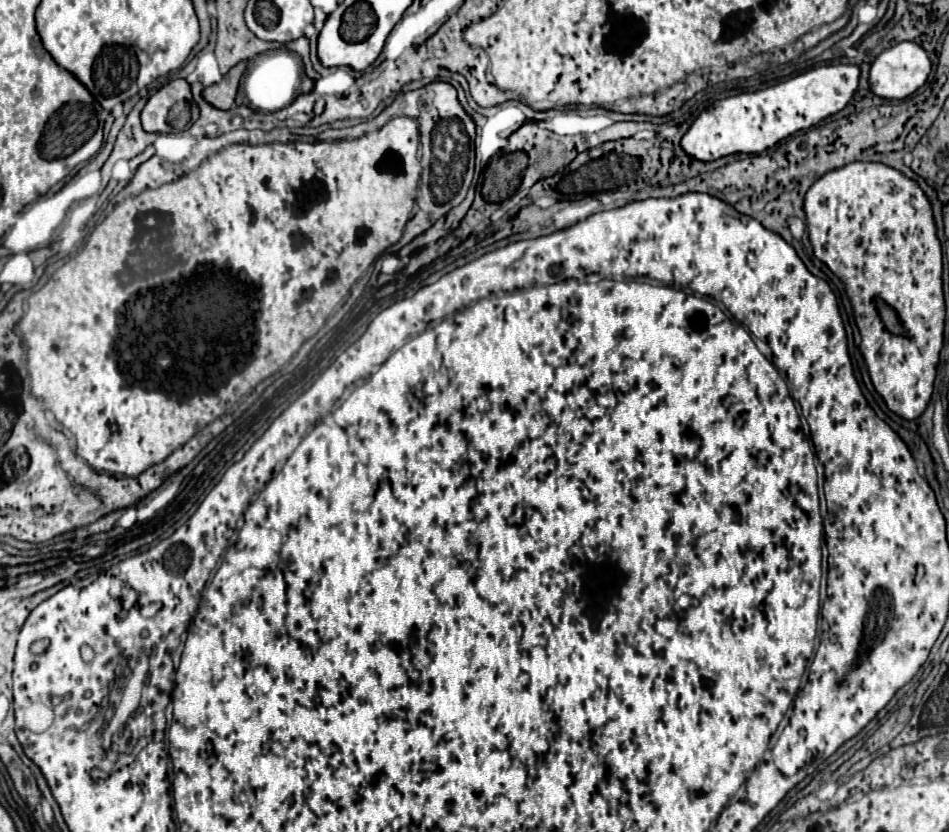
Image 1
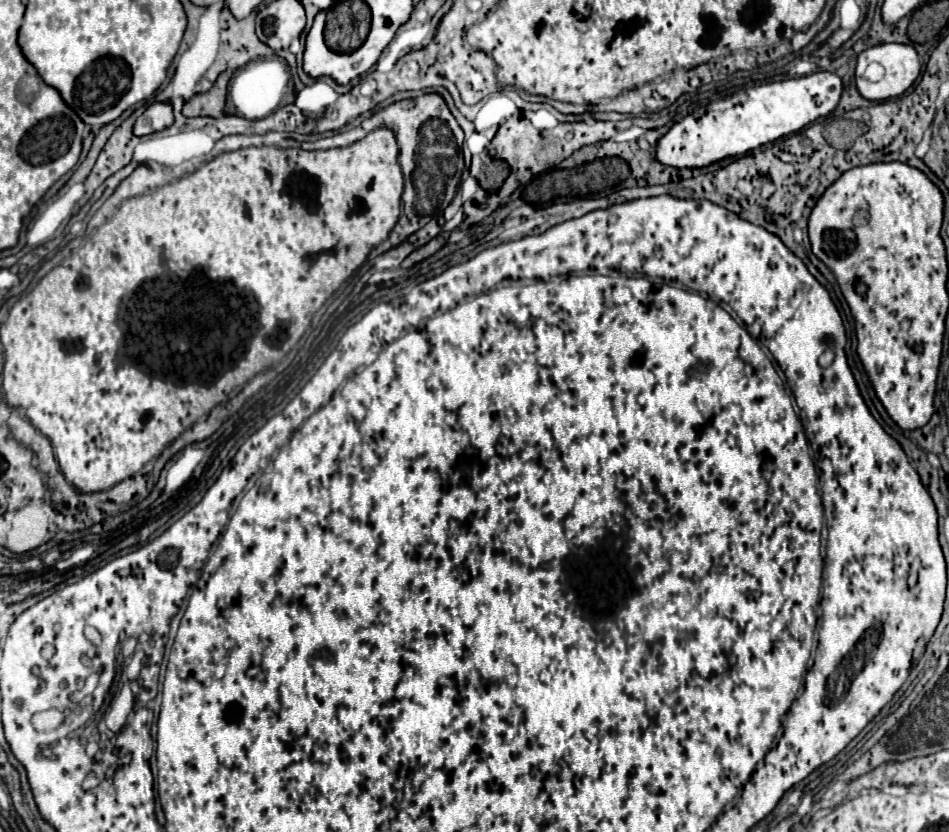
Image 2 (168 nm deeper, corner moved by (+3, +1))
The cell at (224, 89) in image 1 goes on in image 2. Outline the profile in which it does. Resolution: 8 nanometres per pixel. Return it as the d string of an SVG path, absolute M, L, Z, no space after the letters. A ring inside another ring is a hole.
M222 72L218 76L218 80L214 82L214 86L204 92L204 94L196 94L192 96L184 108L182 108L182 114L186 118L194 118L194 116L210 116L210 118L220 118L222 110L224 110L224 98L226 98L226 86L228 86L228 80L230 80L232 72Z

